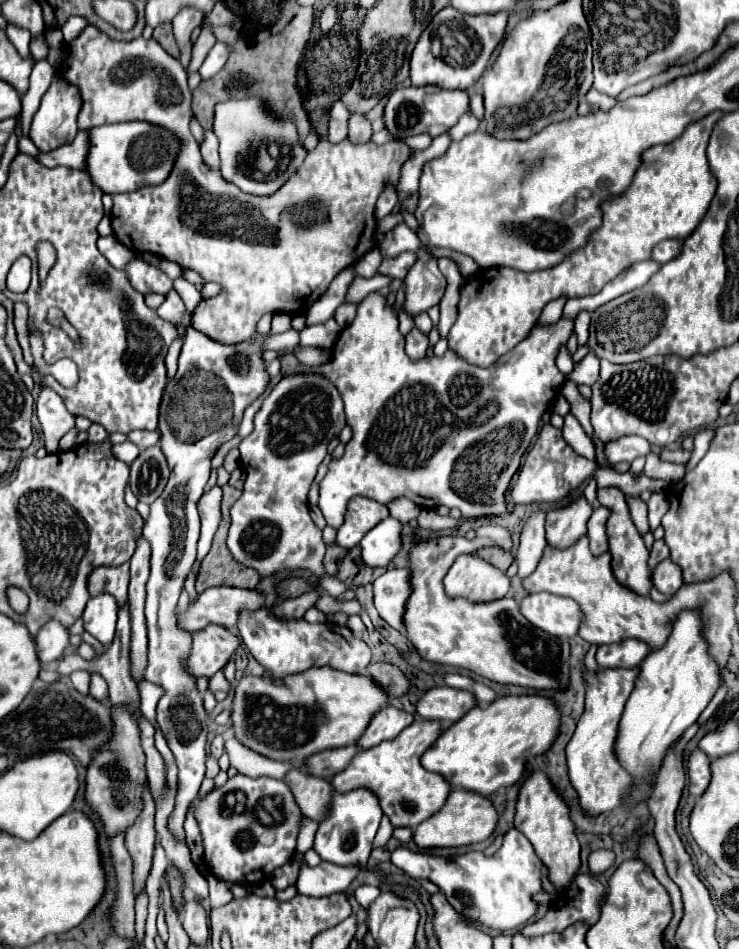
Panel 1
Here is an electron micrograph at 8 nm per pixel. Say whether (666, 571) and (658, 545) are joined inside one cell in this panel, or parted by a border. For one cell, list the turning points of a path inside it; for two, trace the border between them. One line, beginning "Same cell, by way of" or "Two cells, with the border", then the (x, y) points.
Two cells, with the border (651, 570), (655, 568), (655, 566), (657, 566), (659, 562), (662, 562), (663, 560), (669, 558)

